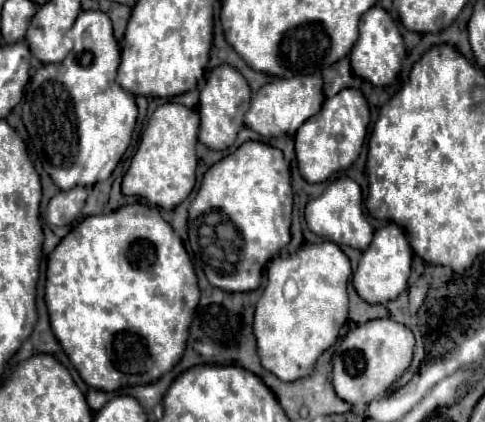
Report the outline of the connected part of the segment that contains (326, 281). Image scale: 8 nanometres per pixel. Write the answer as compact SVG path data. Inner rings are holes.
M327 240L303 242L293 254L275 256L267 264L267 286L255 308L253 334L257 338L257 354L261 358L261 364L269 372L273 372L279 380L295 382L309 376L315 368L317 358L337 342L339 330L349 318L349 294L347 294L349 276L351 276L349 258L335 242ZM289 280L293 280L295 284L287 290Z

